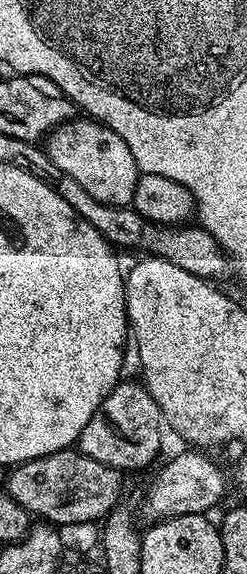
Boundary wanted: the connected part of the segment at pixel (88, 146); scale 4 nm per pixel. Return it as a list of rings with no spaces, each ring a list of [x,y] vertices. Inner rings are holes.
[[[90,118],[68,120],[46,137],[45,150],[49,158],[53,158],[53,166],[65,170],[65,174],[69,174],[69,178],[78,182],[86,192],[93,194],[97,202],[118,208],[130,205],[140,170],[133,158],[133,150],[129,150],[129,146],[125,146],[123,139],[109,130],[109,126]]]

